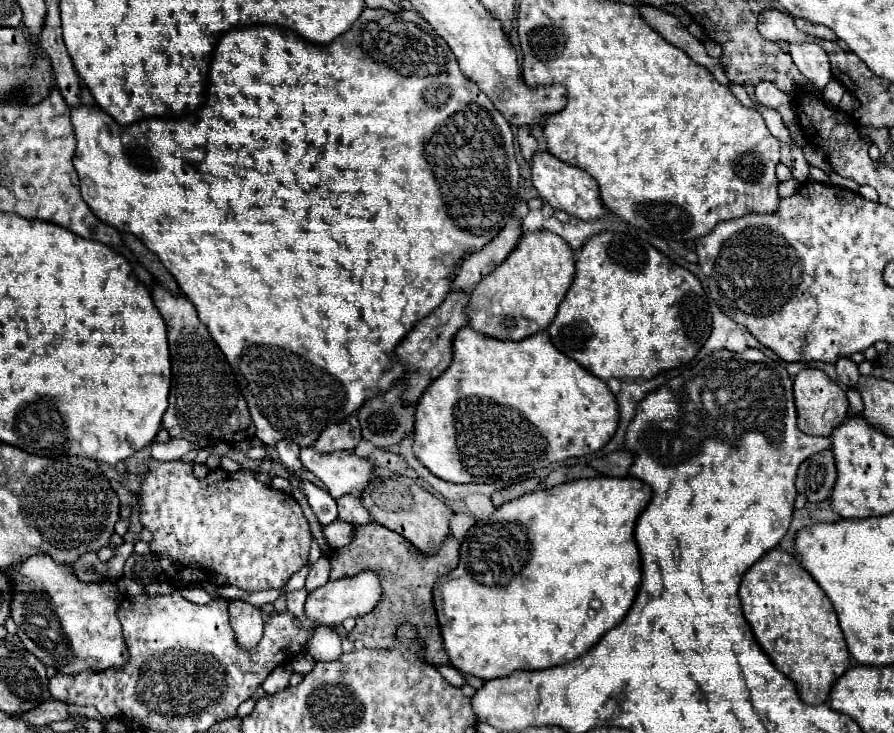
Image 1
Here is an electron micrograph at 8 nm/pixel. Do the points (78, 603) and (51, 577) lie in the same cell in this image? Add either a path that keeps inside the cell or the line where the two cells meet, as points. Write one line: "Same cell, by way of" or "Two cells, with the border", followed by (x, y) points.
Same cell, by way of (67, 590)

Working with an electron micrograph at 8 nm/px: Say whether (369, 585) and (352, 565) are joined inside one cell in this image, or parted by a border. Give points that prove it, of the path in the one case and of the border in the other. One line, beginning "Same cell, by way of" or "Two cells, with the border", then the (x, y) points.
Two cells, with the border (329, 580), (337, 581), (338, 579), (355, 577), (358, 573), (367, 570), (377, 573), (381, 587), (380, 602), (377, 602), (373, 611), (355, 618)

